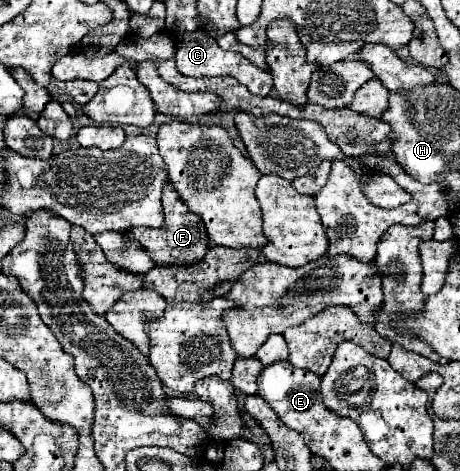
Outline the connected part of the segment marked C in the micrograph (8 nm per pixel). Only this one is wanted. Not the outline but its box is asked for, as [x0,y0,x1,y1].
[175,31,273,97]

